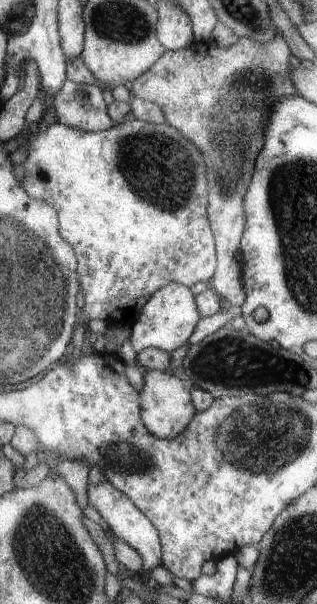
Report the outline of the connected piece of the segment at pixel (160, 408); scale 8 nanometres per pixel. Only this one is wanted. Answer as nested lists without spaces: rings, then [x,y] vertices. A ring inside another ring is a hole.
[[[141,369],[144,385],[140,391],[139,400],[142,406],[142,419],[147,428],[159,438],[177,438],[194,419],[198,411],[194,405],[193,395],[188,382],[179,375],[166,374],[164,371],[149,371]]]

